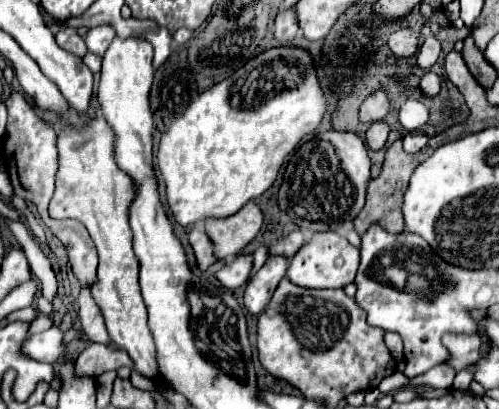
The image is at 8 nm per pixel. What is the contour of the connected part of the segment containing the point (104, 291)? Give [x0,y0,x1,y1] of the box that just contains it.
[49,115,159,377]

